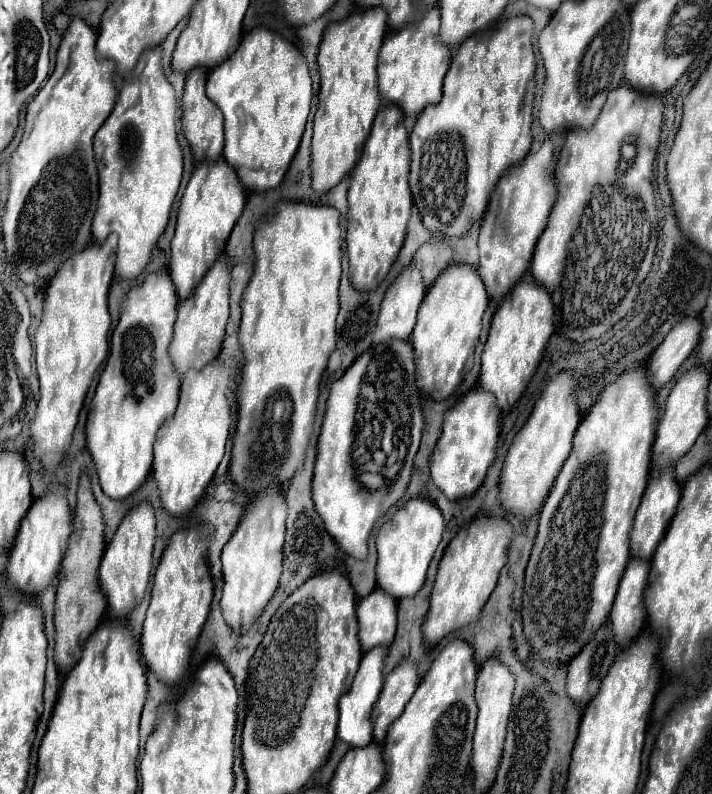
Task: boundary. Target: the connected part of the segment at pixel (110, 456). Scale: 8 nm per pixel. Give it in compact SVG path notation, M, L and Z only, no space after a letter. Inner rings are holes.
M167 270L149 274L141 286L127 292L119 322L111 334L107 364L87 416L87 448L97 466L103 494L113 500L131 496L151 472L153 442L165 418L173 416L181 378L171 362L169 344L177 318L177 292ZM151 344L151 362L143 362L143 346Z

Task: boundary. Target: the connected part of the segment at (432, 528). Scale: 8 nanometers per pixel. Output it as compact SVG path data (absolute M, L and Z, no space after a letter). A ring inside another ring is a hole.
M419 496L399 508L389 522L385 522L375 538L377 546L377 586L391 592L397 600L415 596L425 582L429 562L441 542L443 516L439 508L427 498ZM381 578L381 580L379 580Z

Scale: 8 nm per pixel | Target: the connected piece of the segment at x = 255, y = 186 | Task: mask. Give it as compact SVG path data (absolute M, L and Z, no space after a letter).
M253 28L243 36L237 50L209 72L207 80L207 96L217 104L225 118L223 156L235 168L235 172L239 172L239 180L251 192L265 192L281 184L303 136L313 98L311 76L301 50L279 48L277 42L281 42L281 36L277 36L275 32L267 28Z

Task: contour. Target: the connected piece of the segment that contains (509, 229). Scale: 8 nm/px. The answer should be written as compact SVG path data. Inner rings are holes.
M543 142L537 150L531 150L523 162L515 164L505 176L501 176L489 198L479 230L479 274L493 300L503 298L523 276L531 262L533 248L547 224L557 198L555 178L551 178L551 156L551 142Z

